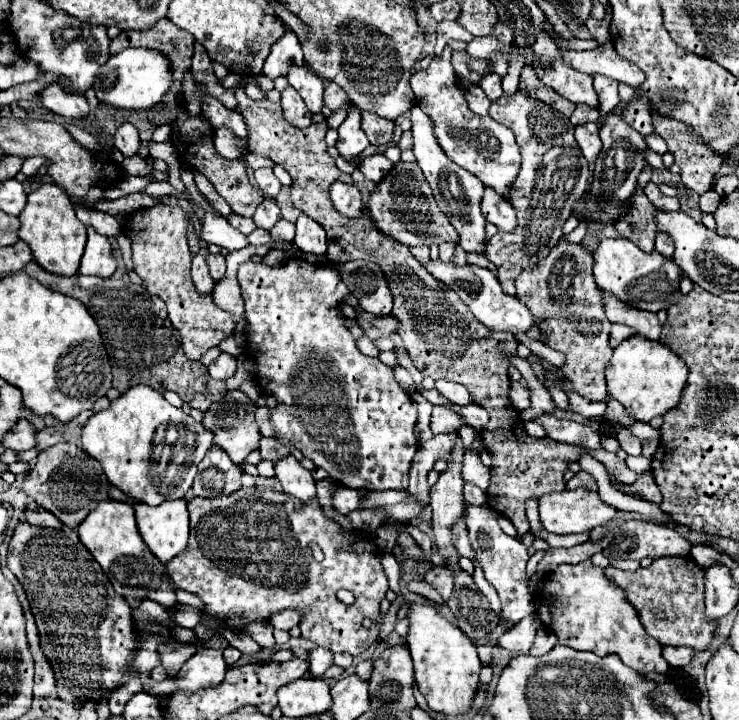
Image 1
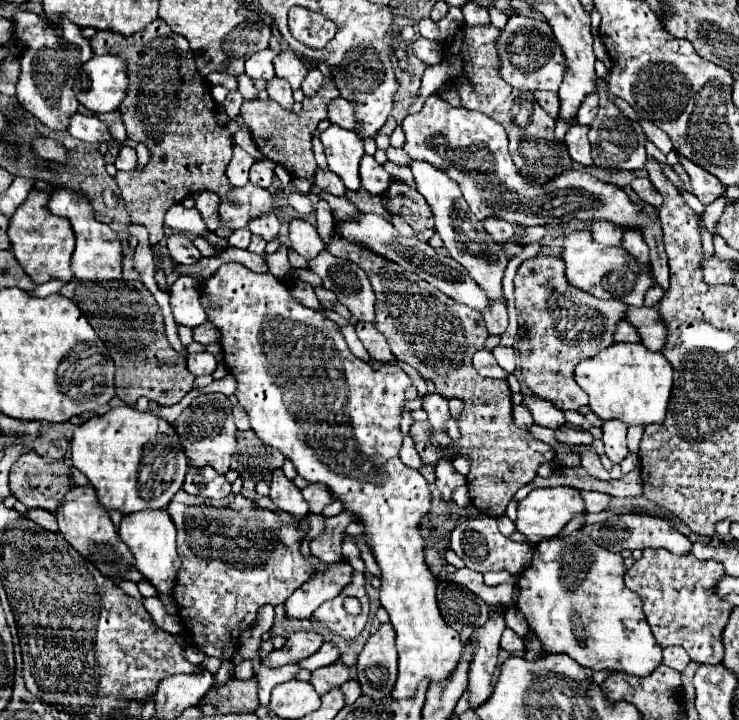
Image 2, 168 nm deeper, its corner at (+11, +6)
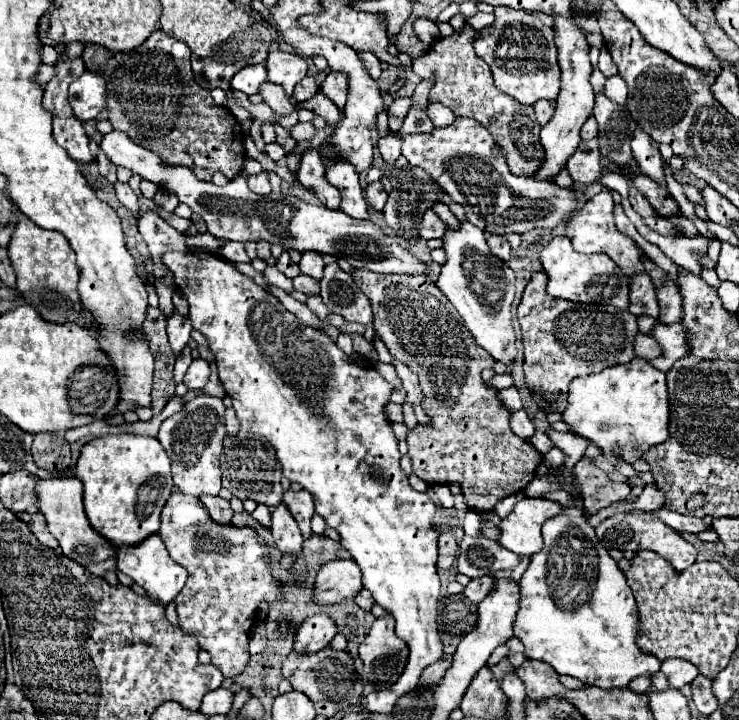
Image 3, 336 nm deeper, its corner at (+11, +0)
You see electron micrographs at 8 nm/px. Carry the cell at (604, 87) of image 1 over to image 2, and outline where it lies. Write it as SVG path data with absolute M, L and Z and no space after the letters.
M596 92L594 94L588 94L584 98L584 102L582 102L580 110L578 110L578 124L586 124L586 126L592 124L592 120L598 114L598 102L600 100L598 100L598 94Z

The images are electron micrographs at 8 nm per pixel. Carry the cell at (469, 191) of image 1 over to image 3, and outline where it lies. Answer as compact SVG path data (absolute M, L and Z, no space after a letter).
M464 222L460 230L446 232L444 250L446 250L446 264L442 266L442 272L438 276L438 290L454 304L454 308L460 312L464 326L472 334L478 346L482 346L494 360L502 364L512 364L516 360L516 334L512 328L512 316L510 306L516 292L516 276L508 268L506 262L498 260L490 254L484 232L480 228Z

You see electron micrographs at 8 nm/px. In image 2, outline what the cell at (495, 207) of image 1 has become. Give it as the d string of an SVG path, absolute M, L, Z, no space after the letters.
M486 218L486 220L482 222L482 226L488 230L488 234L490 234L490 236L494 238L494 242L498 242L498 244L508 242L508 240L512 238L512 234L514 234L514 226L508 224L508 222L504 222L502 218Z

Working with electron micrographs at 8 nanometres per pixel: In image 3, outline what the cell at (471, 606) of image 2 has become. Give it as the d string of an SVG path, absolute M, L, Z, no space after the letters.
M464 594L444 596L438 600L438 622L444 644L444 654L454 654L462 636L466 636L478 620L476 604Z

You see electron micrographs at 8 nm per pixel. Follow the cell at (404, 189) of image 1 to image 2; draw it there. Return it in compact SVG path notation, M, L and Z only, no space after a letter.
M394 180L386 192L384 208L388 210L390 216L402 216L416 232L434 228L432 222L432 212L428 210L428 202L420 198L420 192L410 188L408 184Z

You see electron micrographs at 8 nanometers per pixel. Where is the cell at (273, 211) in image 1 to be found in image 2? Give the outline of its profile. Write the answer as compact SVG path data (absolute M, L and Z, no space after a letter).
M264 214L264 218L252 218L252 222L248 222L248 228L252 230L252 234L262 236L266 242L276 238L278 226L280 226L280 222L278 222L276 214Z

